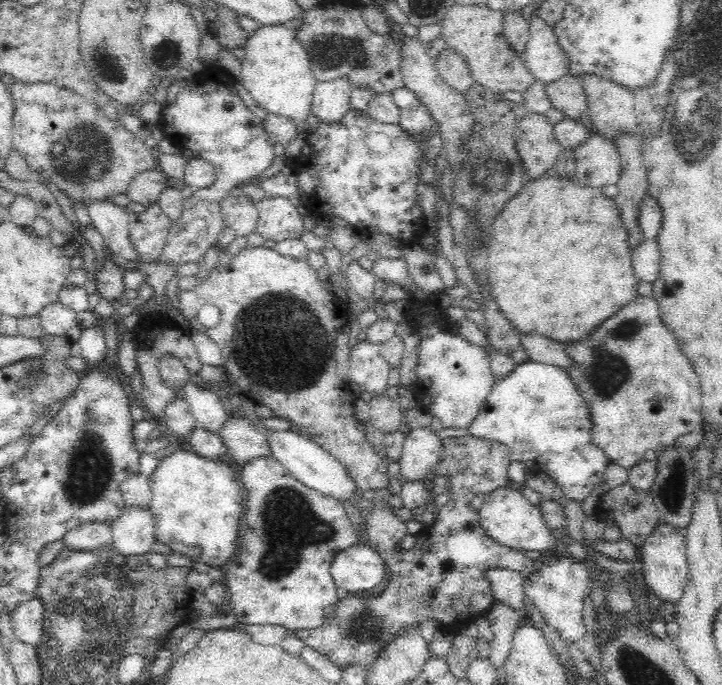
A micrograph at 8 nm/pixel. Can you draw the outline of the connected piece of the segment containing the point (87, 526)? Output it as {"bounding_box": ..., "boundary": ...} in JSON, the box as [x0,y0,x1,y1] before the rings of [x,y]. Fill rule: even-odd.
{"bounding_box":[64,521,112,551],"boundary":[[[98,521],[79,524],[64,536],[65,546],[78,551],[91,551],[108,544],[112,538],[111,525]]]}

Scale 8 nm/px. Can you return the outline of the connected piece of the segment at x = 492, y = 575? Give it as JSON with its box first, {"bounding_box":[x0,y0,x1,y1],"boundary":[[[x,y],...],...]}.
{"bounding_box":[483,568,525,612],"boundary":[[[489,568],[483,575],[487,578],[487,581],[491,586],[495,601],[521,612],[525,603],[525,594],[523,591],[524,578],[522,574],[505,568]]]}

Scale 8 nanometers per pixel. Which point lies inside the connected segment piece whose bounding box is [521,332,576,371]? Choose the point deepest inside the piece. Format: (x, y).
(541, 349)

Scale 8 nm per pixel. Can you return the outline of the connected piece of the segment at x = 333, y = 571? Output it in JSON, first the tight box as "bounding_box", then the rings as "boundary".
{"bounding_box":[329,544,384,592],"boundary":[[[356,544],[336,553],[329,572],[336,588],[364,592],[384,581],[384,561],[367,544]]]}

